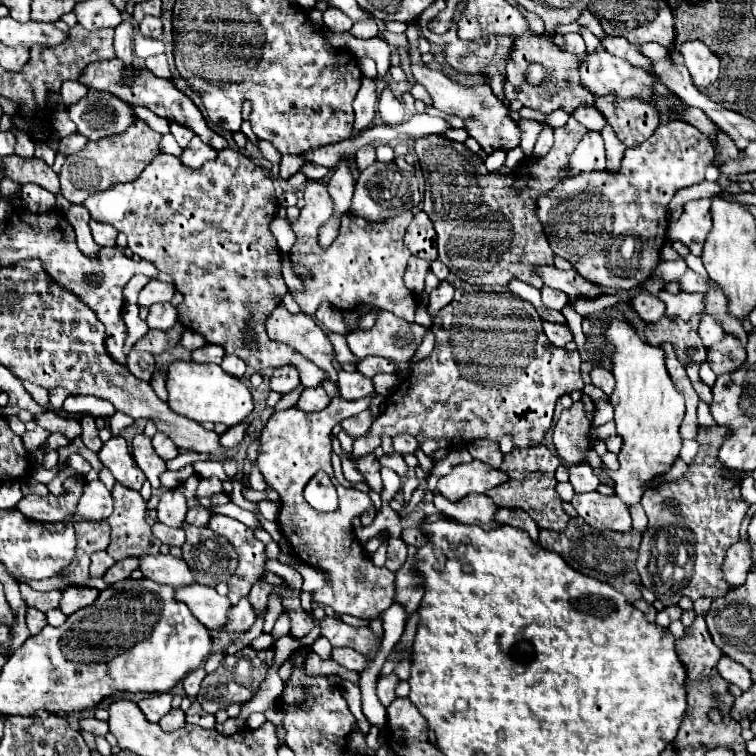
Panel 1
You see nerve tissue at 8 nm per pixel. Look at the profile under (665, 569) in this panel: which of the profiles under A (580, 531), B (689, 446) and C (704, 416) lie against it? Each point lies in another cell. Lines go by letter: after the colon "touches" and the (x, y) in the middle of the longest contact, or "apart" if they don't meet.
A: touches (636, 560)
B: touches (697, 451)
C: touches (707, 426)

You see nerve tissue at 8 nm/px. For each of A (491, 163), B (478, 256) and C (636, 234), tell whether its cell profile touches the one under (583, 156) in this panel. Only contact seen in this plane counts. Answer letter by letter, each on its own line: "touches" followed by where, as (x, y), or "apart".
A: apart
B: touches (573, 151)
C: touches (586, 173)

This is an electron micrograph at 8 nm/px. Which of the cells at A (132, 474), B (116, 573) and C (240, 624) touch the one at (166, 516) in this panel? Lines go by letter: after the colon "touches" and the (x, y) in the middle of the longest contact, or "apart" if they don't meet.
A: apart
B: apart
C: apart

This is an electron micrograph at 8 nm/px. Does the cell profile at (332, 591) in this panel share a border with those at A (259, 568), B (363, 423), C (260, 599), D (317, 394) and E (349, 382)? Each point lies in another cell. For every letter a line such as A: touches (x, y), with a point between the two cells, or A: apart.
A: apart
B: touches (354, 415)
C: apart
D: touches (312, 411)
E: touches (355, 399)

